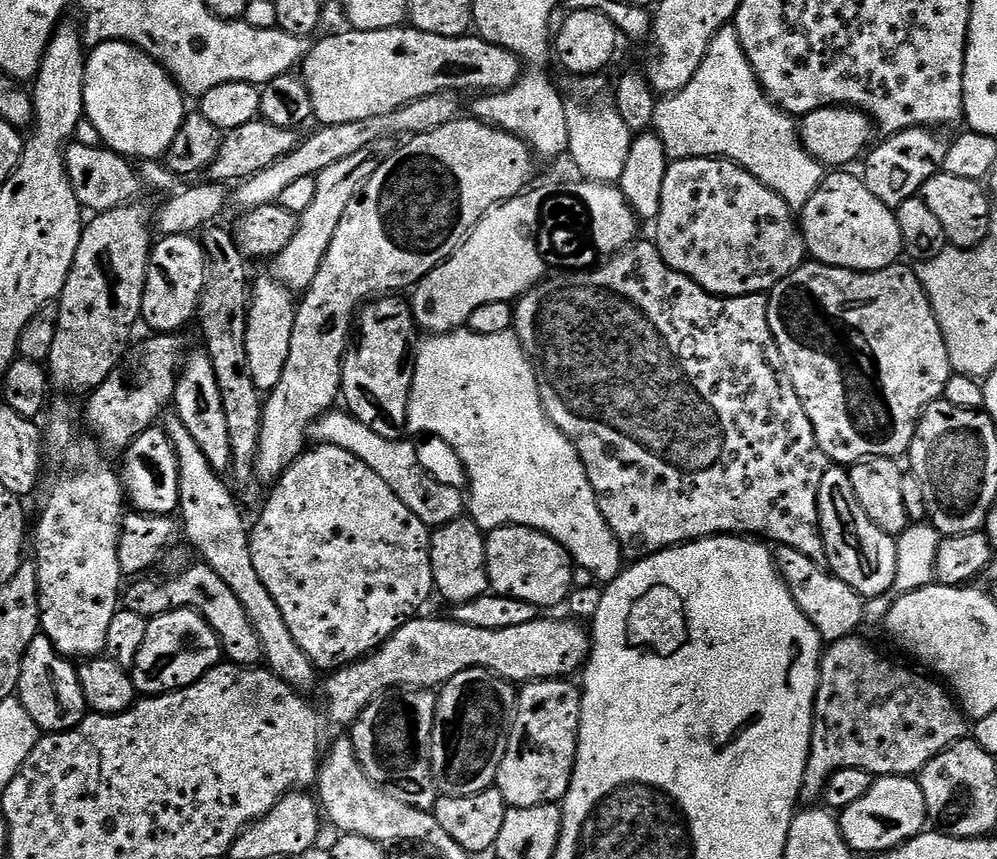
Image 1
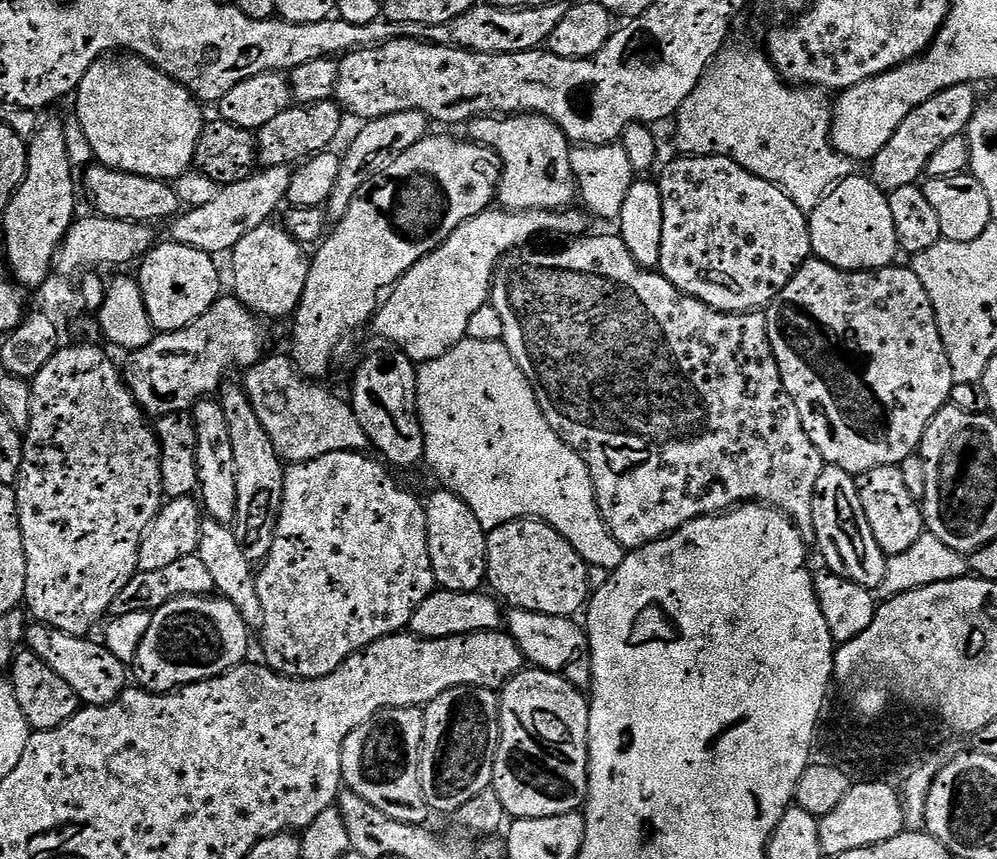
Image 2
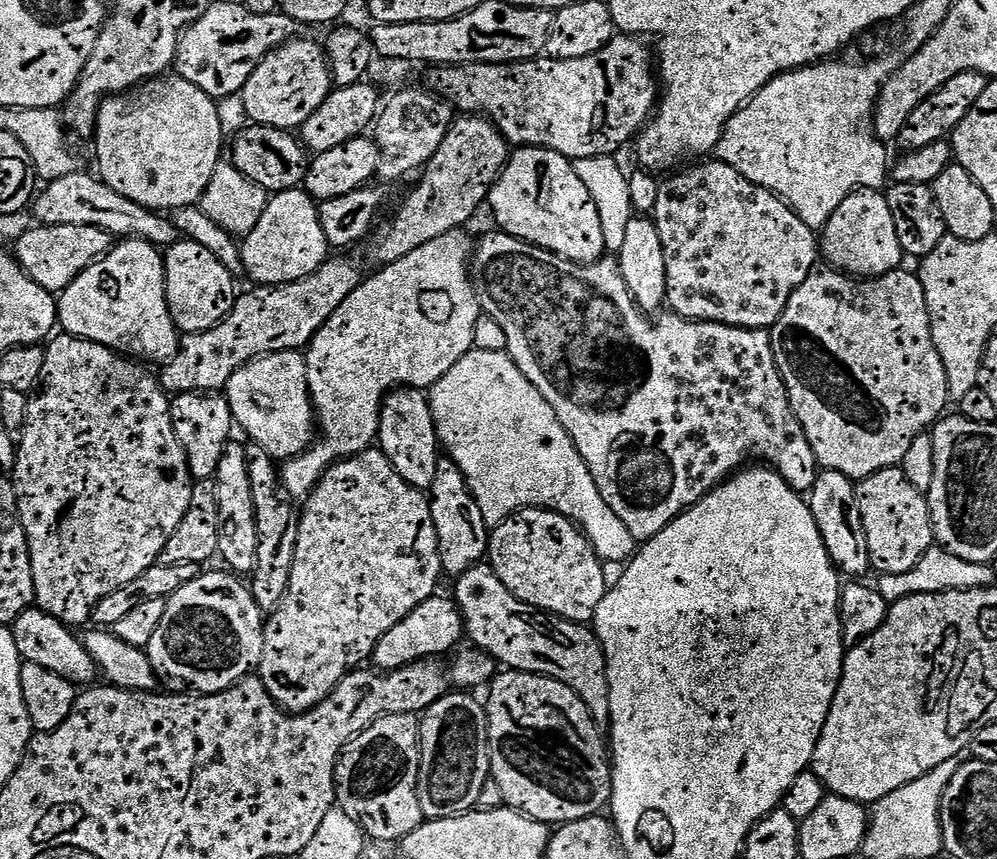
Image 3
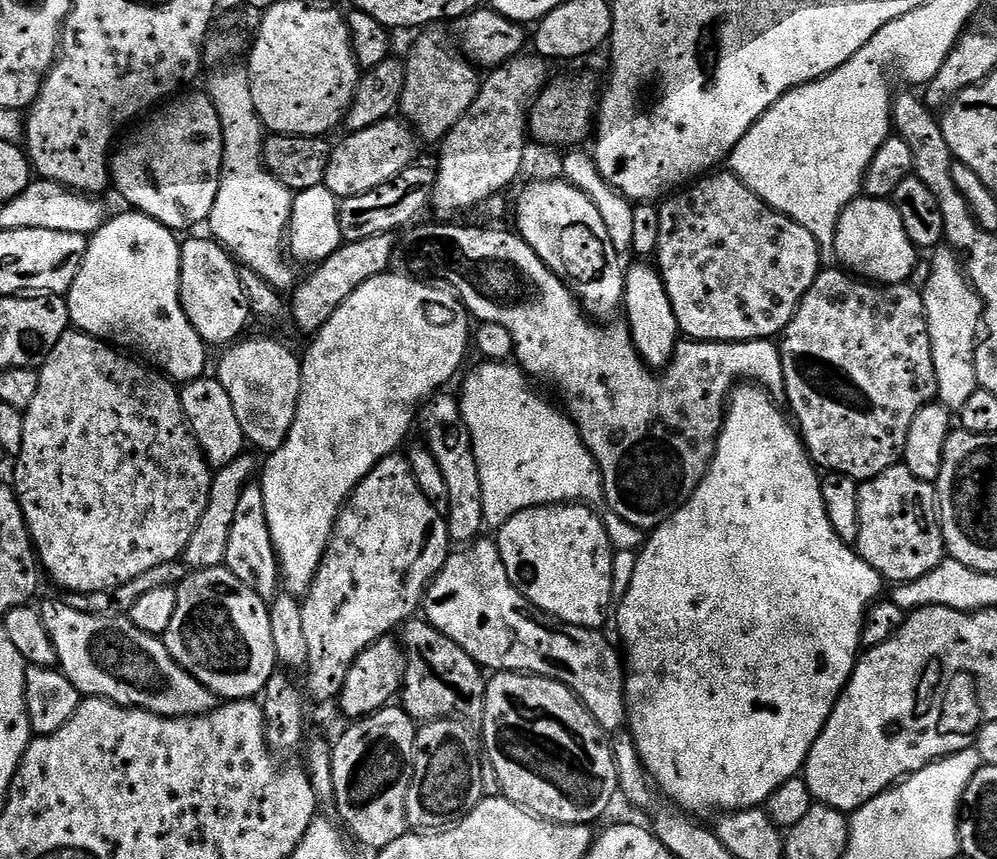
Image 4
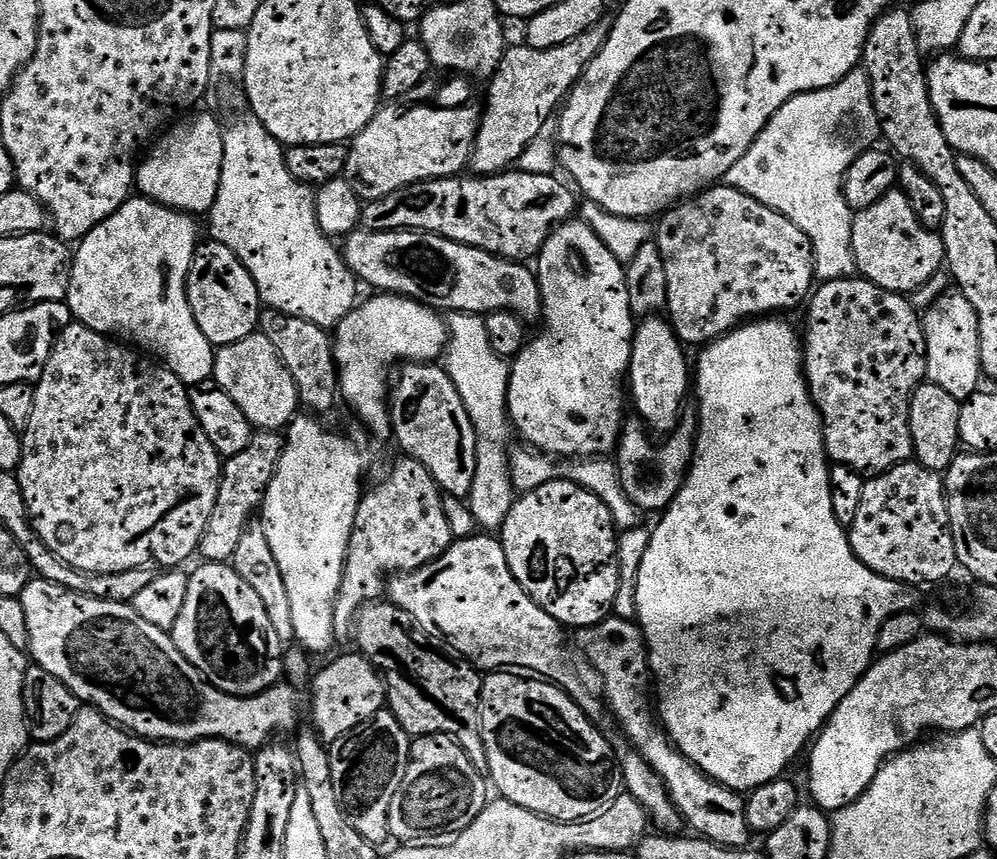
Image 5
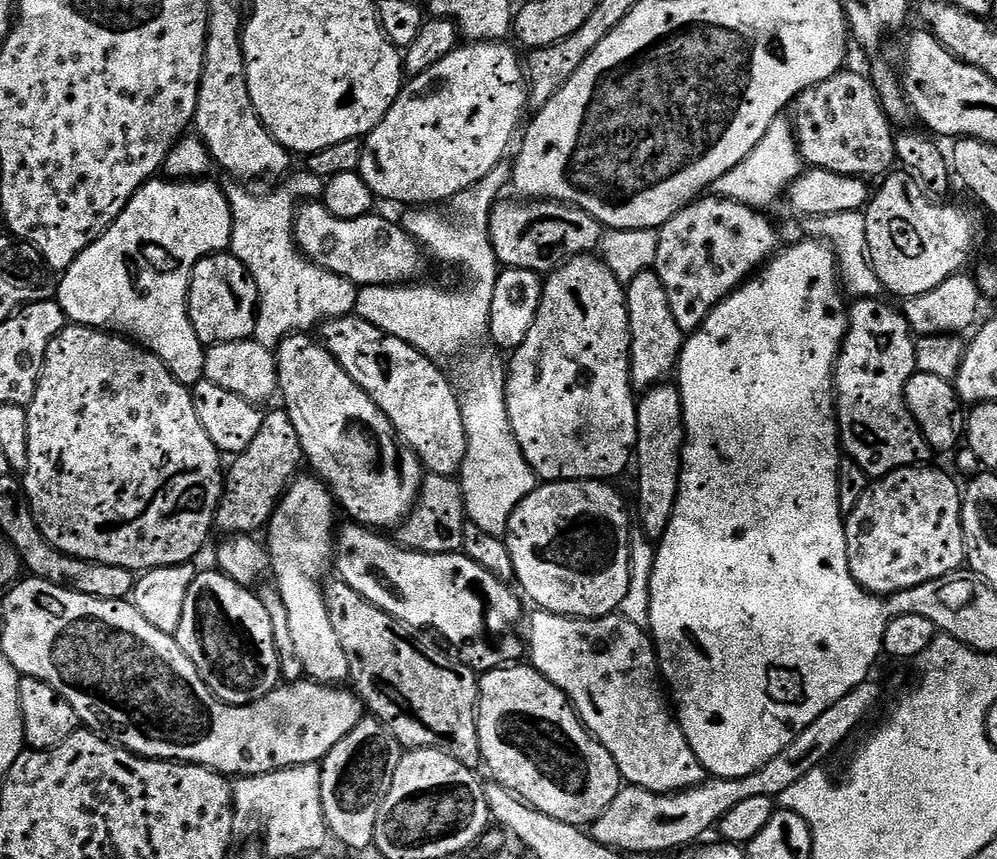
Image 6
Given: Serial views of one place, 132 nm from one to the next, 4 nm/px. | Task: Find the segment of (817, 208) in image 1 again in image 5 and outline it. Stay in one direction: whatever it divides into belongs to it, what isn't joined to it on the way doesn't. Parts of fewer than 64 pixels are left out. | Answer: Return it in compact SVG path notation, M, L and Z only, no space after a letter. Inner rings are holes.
M899 190L887 192L874 206L861 208L852 217L852 249L856 259L856 271L861 277L874 282L878 287L891 292L911 294L922 282L941 271L944 259L944 237L939 231L924 228L918 218L914 218L914 210L910 210L910 202L906 194Z

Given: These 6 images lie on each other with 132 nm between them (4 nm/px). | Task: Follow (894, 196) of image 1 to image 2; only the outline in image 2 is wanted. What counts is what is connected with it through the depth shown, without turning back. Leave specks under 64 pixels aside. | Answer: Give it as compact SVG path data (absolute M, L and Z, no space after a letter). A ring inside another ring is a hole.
M959 84L950 86L945 92L934 94L922 106L918 106L894 130L894 138L878 150L878 154L870 161L870 178L882 189L885 194L894 190L902 190L902 186L916 184L928 171L930 158L949 138L958 138L965 135L968 130L968 124L974 118L978 107L976 100L977 89L970 84ZM920 176L920 177L919 177Z

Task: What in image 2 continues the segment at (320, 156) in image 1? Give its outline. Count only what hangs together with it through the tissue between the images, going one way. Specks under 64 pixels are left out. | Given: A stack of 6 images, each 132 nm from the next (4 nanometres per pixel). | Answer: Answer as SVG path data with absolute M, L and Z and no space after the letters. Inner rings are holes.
M287 164L277 168L264 168L253 171L242 182L225 184L220 193L206 206L188 208L171 221L171 239L182 246L194 246L194 250L202 250L213 254L231 253L233 248L250 234L250 230L258 230L258 226L269 223L276 212L276 207L287 201L290 190L290 178L293 169Z

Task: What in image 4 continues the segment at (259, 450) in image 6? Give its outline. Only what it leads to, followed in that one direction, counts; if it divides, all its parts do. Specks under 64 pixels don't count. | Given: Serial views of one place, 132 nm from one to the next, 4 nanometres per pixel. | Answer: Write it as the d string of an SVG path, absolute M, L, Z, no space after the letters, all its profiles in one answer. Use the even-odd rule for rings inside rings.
M245 454L213 475L208 505L200 516L194 534L190 534L190 542L182 557L183 563L187 564L189 569L219 568L223 565L226 558L226 546L230 542L230 526L234 526L234 513L238 511L238 498L242 498L242 490L246 490L246 486L253 483L257 472L258 460L256 464L251 454Z

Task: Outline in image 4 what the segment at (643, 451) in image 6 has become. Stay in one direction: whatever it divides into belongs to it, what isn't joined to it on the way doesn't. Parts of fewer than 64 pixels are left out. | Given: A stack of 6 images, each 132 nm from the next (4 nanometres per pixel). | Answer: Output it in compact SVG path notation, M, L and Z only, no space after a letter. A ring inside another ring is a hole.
M636 263L640 264L629 267L624 273L622 312L628 315L626 323L638 354L649 368L658 370L667 367L672 360L682 333L678 326L678 318L674 318L674 306L670 306L670 294L666 294L666 286L659 271L651 263Z

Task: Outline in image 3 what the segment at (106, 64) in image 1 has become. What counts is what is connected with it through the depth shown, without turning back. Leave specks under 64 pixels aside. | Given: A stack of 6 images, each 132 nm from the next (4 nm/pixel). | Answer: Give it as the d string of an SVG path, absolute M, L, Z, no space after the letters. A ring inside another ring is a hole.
M165 74L157 76L155 80L146 80L144 83L131 88L129 92L121 92L119 96L109 96L96 112L94 145L96 144L96 164L100 167L98 175L100 179L106 182L106 186L118 190L118 194L122 194L142 206L151 208L154 212L172 214L175 213L177 208L185 208L191 204L199 205L206 186L210 186L210 178L214 174L214 170L222 162L220 151L223 148L225 151L226 148L223 123L225 124L225 121L222 119L222 112L217 101L213 97L206 95L202 90L198 90L198 86L194 86L194 82L186 82L186 78L182 78L179 74Z

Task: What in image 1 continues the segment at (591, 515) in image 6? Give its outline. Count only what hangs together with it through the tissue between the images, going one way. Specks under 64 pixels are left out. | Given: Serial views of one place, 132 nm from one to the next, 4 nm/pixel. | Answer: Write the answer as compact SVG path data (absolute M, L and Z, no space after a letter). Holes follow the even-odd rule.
M508 524L504 528L494 528L486 536L486 570L491 591L497 596L509 596L522 602L530 602L537 610L556 608L568 595L574 592L572 574L574 565L567 550L545 532L533 528L523 528Z

